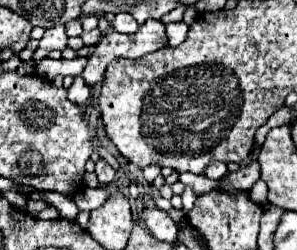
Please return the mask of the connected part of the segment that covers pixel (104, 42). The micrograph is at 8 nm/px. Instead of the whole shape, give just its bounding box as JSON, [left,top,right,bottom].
[81,20,167,88]

